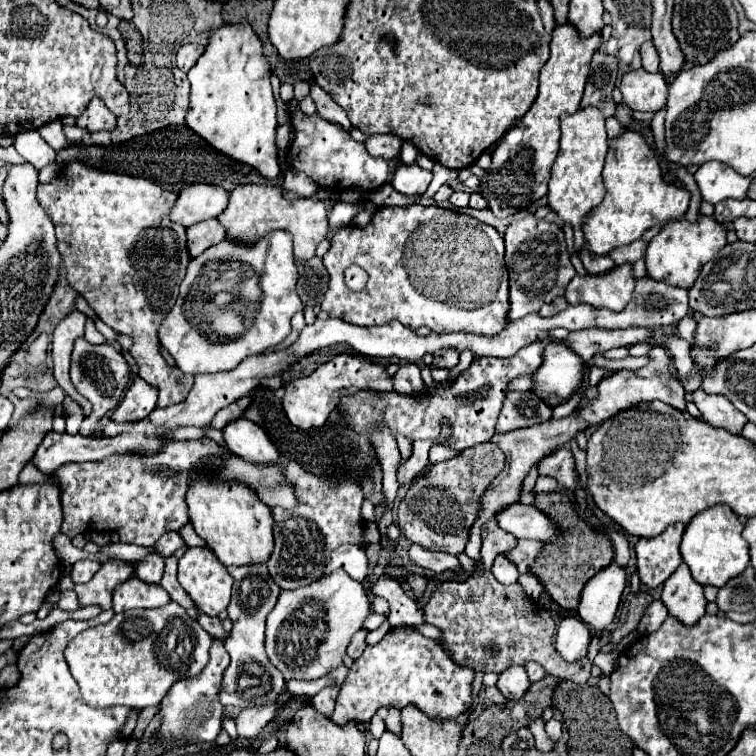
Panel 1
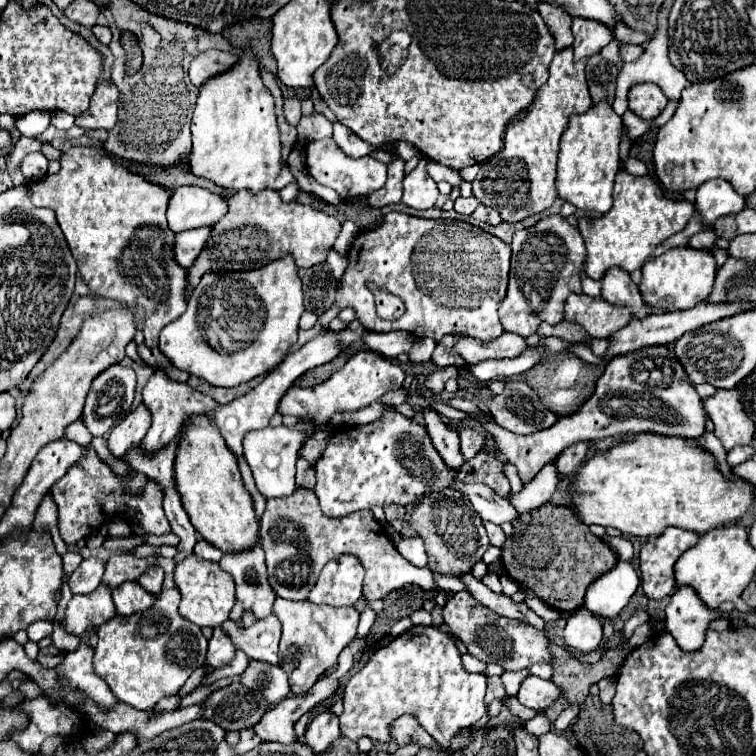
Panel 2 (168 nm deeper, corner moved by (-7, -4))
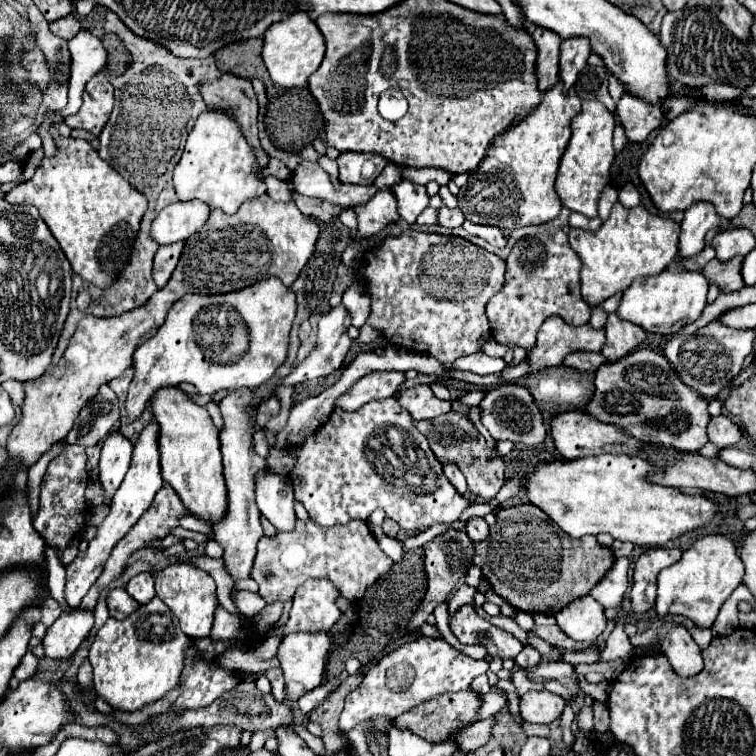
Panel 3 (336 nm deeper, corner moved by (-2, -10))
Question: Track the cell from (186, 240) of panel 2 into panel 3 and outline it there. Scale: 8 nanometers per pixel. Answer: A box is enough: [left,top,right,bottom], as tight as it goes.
[153,241,183,289]

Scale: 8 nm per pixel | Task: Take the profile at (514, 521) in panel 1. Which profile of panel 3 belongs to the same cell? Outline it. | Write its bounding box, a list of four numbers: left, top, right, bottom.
[289,399,471,531]

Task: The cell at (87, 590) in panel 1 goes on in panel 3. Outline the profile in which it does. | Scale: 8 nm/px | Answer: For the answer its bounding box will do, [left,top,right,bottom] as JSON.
[43,611,93,659]

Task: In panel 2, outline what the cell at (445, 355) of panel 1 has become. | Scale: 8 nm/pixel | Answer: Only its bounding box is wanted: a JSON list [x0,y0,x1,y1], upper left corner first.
[424,365,462,393]

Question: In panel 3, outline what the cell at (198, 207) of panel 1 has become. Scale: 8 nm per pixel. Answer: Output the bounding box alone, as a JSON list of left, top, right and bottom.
[151,201,209,245]

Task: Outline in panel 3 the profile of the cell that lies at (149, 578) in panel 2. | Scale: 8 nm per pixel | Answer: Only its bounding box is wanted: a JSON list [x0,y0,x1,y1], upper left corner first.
[125,573,155,605]

